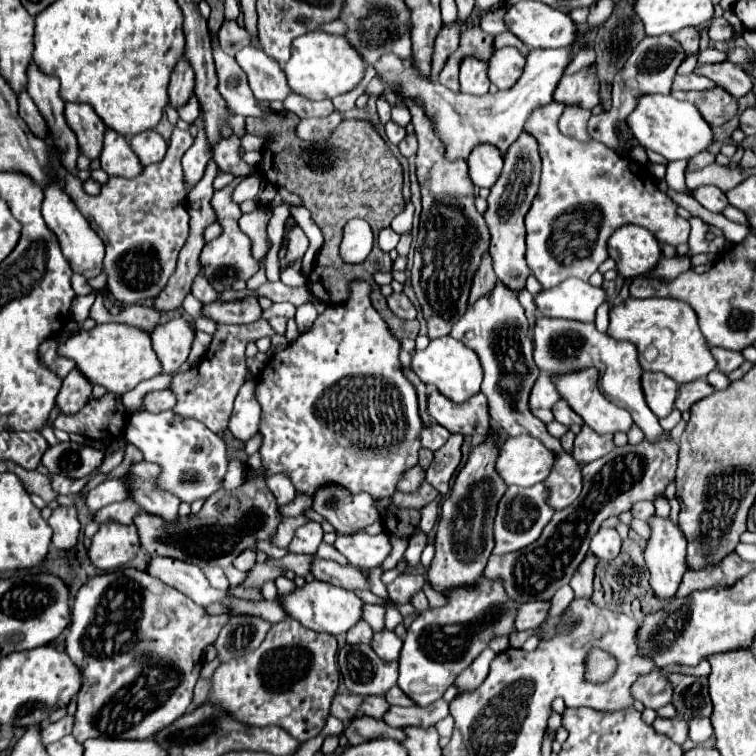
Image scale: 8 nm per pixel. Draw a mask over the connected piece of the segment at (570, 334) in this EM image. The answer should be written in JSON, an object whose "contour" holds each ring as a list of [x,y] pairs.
{"contour":[[[540,317],[536,321],[534,329],[534,361],[538,369],[554,375],[568,373],[568,371],[578,371],[584,367],[596,367],[600,369],[600,387],[604,395],[614,403],[626,409],[634,423],[644,431],[644,435],[654,441],[660,433],[660,423],[654,417],[654,413],[648,409],[640,385],[642,377],[642,367],[638,361],[638,351],[634,343],[628,341],[616,341],[606,333],[596,331],[594,325],[584,325],[578,321],[560,321],[560,319],[550,319],[550,317]]]}

